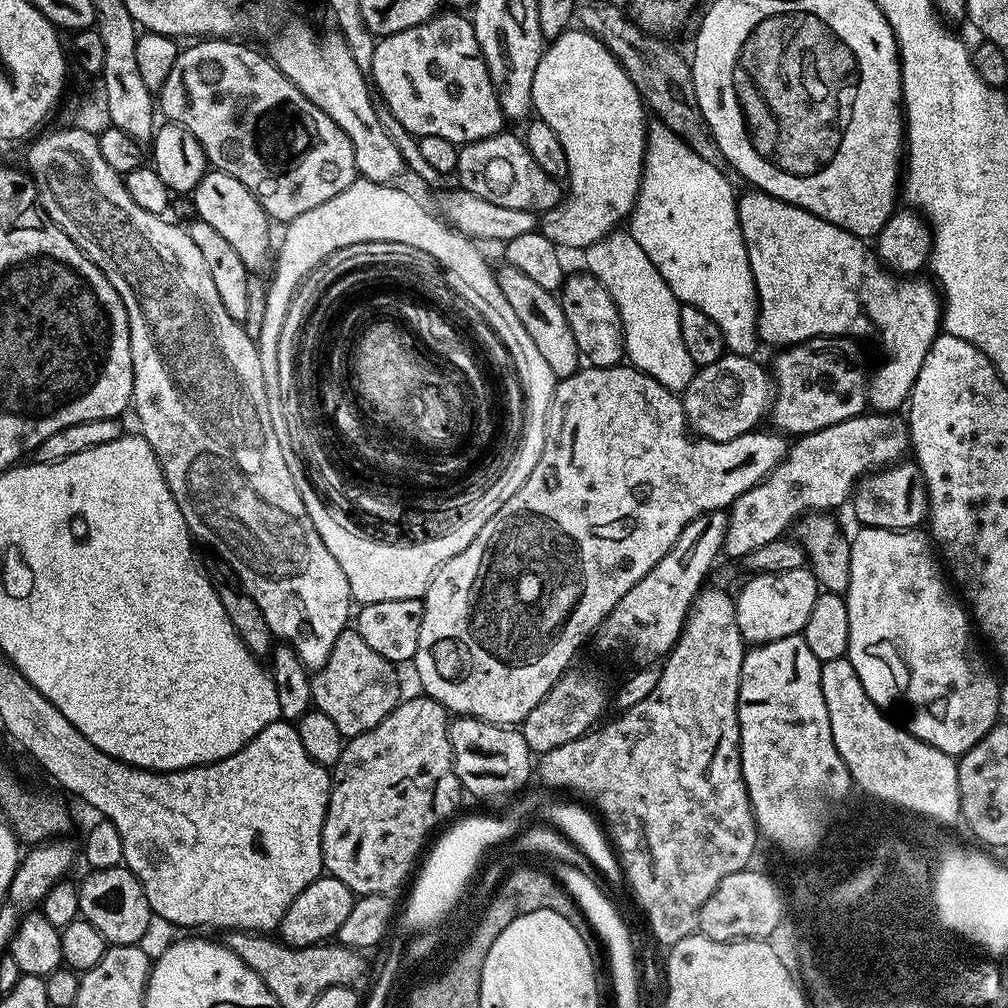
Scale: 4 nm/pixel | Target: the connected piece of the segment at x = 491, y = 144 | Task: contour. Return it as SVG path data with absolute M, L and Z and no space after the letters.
M505 130L497 136L475 140L463 145L458 154L458 164L454 173L455 179L460 179L459 187L463 191L474 194L478 198L486 198L486 202L494 202L494 206L510 206L510 210L530 210L543 214L551 210L562 199L561 181L550 178L534 158L530 158L530 150L525 146L519 135L511 136L511 131Z

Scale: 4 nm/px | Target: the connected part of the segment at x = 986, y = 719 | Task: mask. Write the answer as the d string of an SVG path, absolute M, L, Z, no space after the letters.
M861 527L859 531L850 540L850 582L846 593L850 642L846 659L854 666L862 690L879 708L893 708L909 734L950 757L959 758L1001 719L1001 681L996 681L976 645L978 636L970 613L950 587L929 533L920 528Z

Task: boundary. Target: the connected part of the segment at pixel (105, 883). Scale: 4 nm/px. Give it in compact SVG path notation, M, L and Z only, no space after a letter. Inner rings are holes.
M126 866L118 868L97 868L87 873L84 881L79 881L80 889L80 916L104 936L109 945L114 944L140 944L143 936L147 934L148 927L154 921L154 913L138 878Z

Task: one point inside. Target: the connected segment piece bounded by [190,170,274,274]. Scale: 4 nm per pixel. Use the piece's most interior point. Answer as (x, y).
(229, 206)

